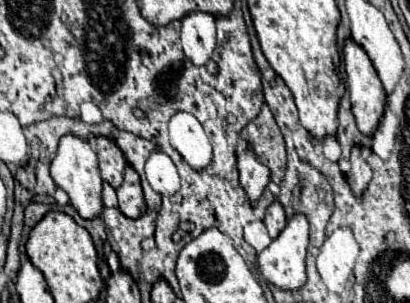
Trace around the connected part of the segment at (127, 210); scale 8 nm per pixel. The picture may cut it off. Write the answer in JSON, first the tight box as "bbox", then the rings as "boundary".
{"bbox":[118,165,146,219],"boundary":[[[130,165],[126,167],[124,181],[118,187],[118,209],[126,217],[134,217],[134,219],[140,217],[142,211],[146,209],[142,185],[140,185],[140,177],[138,177],[138,173]]]}

